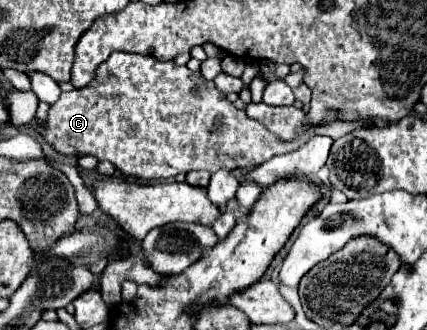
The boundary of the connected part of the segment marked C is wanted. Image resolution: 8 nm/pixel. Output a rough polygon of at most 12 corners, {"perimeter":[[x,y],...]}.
{"perimeter":[[114,51],[32,131],[124,175],[256,167],[282,145],[174,61]]}

